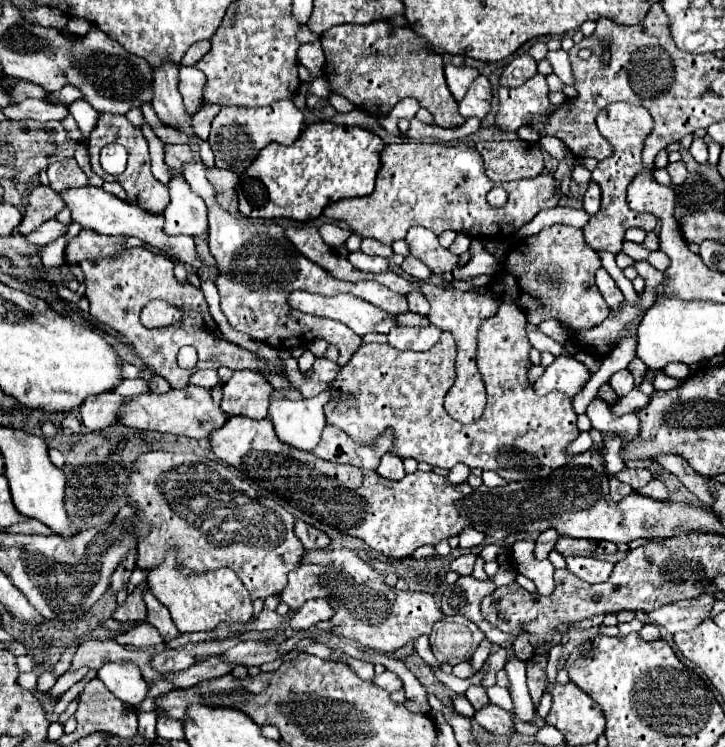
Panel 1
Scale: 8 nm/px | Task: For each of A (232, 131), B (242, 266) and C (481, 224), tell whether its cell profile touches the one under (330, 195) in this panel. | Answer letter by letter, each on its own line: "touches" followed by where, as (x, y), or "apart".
A: touches (270, 143)
B: touches (257, 219)
C: touches (364, 195)

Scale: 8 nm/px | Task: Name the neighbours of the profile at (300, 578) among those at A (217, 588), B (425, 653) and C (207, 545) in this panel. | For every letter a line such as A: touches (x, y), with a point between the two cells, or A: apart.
A: apart
B: touches (419, 636)
C: touches (292, 570)

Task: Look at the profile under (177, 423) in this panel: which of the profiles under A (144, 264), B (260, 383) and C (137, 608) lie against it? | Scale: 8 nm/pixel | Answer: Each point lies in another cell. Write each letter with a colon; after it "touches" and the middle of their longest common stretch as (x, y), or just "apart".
A: touches (180, 388)
B: touches (223, 411)
C: apart

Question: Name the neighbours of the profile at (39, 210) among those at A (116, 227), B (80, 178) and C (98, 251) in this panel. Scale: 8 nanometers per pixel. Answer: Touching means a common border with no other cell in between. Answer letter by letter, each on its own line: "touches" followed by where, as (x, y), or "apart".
A: touches (62, 199)
B: touches (53, 189)
C: apart

